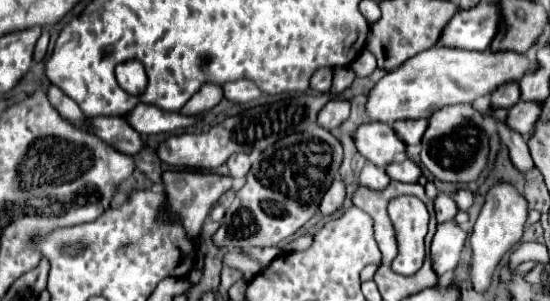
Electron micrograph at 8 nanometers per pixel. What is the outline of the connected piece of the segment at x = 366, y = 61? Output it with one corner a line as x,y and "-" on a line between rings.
364,48
352,62
352,70
356,72
356,76
370,76
376,70
376,58

